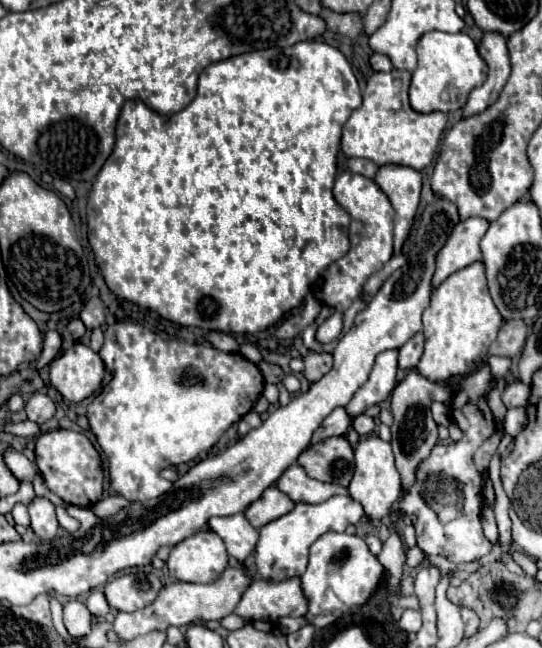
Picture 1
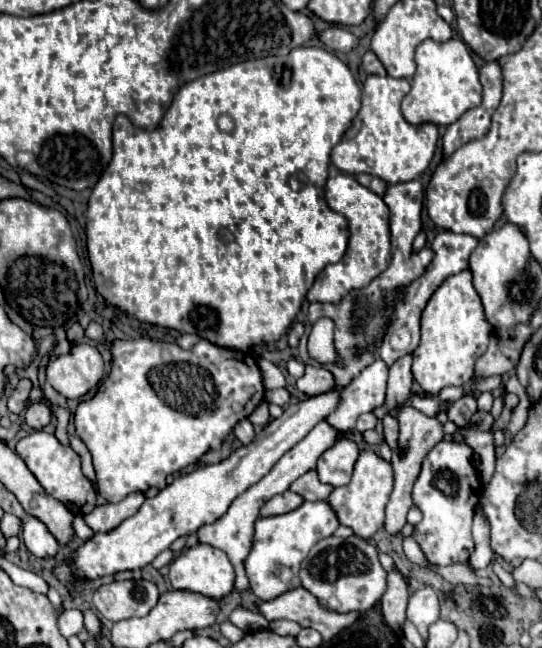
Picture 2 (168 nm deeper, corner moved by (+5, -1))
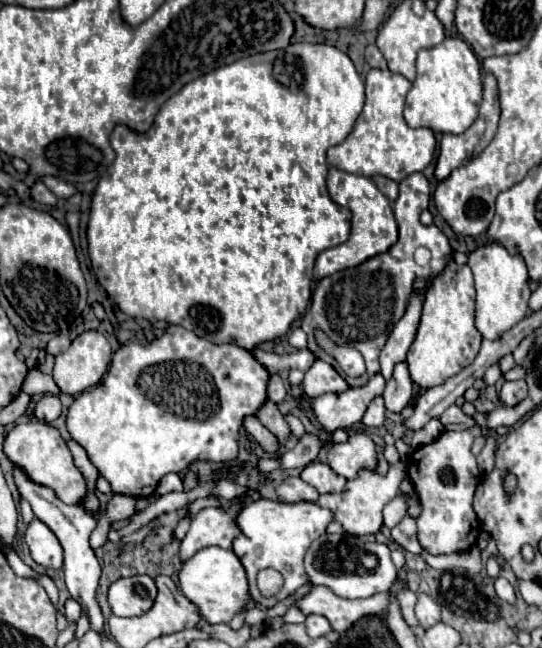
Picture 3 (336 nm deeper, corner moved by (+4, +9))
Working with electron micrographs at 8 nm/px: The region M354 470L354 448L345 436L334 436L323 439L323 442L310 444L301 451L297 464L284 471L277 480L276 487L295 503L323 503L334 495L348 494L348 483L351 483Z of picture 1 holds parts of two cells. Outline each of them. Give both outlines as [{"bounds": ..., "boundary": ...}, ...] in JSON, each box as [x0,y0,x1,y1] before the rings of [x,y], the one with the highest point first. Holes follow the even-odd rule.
[{"bounds":[297,436,355,488],"boundary":[[[345,436],[330,437],[308,445],[298,455],[297,464],[312,479],[348,488],[355,470],[354,448]]]},{"bounds":[276,464,348,503],"boundary":[[[298,464],[291,465],[279,477],[276,487],[295,503],[323,503],[334,495],[348,494],[348,488],[339,487],[330,483],[321,483],[317,479],[307,476],[307,472]]]}]

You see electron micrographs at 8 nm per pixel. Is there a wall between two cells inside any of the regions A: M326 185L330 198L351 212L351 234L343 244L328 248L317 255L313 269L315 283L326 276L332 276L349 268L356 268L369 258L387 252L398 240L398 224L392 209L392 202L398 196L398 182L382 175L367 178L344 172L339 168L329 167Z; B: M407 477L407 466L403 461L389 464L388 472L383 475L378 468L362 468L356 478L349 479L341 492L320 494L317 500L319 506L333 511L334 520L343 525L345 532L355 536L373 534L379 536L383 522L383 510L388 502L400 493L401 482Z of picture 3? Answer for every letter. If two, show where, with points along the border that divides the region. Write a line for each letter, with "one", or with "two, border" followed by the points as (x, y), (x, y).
A: two, border (371, 178), (372, 183), (391, 203)
B: one

